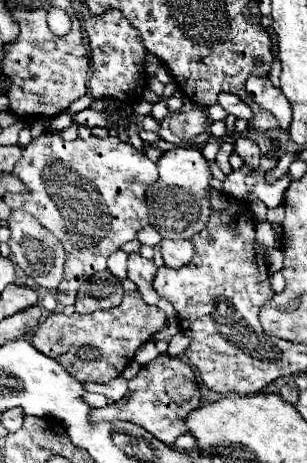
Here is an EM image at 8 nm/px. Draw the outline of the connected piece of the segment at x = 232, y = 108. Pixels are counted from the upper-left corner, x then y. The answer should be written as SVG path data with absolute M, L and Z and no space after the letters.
M220 93L220 97L218 97L218 105L222 105L222 107L228 111L228 115L234 115L234 117L238 117L238 119L246 119L246 121L252 119L252 111L250 111L250 107L248 107L244 101L240 101L234 93Z

